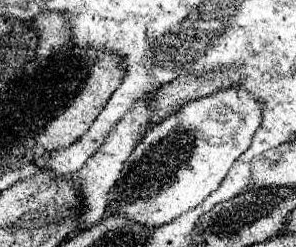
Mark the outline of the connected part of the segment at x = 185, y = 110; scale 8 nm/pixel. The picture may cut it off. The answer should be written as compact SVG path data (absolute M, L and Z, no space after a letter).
M230 86L188 102L176 114L148 128L140 144L134 148L134 154L130 154L130 158L126 160L126 166L114 190L110 190L110 206L106 214L130 214L130 218L146 222L146 226L154 228L168 224L180 214L202 204L226 178L236 158L248 150L254 132L262 124L264 106L266 104L262 100L254 100L254 96L246 88Z

